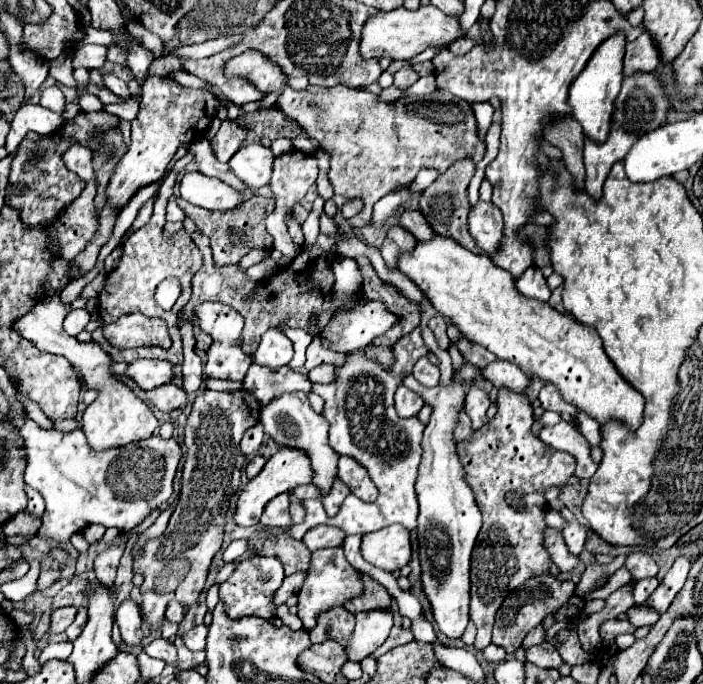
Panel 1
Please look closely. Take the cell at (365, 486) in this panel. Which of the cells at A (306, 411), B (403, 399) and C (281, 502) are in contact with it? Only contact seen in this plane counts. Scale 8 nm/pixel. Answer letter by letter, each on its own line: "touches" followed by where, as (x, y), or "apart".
A: touches (337, 465)
B: apart
C: apart

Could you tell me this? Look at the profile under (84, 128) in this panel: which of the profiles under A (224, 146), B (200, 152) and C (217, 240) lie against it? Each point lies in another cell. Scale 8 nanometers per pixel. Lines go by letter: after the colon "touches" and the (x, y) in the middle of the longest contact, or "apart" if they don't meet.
A: apart
B: apart
C: apart

